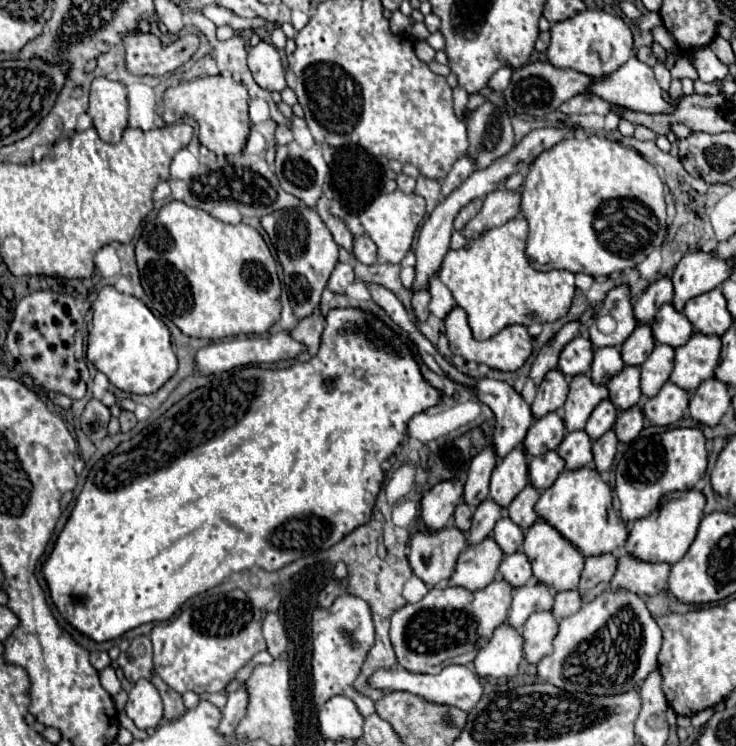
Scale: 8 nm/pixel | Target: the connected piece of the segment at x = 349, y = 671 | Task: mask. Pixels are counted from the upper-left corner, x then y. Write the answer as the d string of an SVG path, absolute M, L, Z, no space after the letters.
M353 594L337 596L337 600L329 608L321 608L321 606L313 608L311 631L313 702L321 708L331 696L341 694L341 696L351 698L357 704L363 718L371 716L375 712L375 702L369 696L363 696L353 688L353 682L357 680L361 672L361 666L365 662L365 656L375 636L369 604Z

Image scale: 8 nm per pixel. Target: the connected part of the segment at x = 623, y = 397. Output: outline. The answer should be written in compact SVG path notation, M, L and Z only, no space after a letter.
M625 366L619 374L615 374L609 382L609 398L619 410L627 410L635 406L641 398L639 388L639 366Z

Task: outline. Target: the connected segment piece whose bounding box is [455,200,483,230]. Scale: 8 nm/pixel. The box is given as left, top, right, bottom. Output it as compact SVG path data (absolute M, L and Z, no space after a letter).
M471 200L471 204L467 204L465 208L461 208L461 212L455 218L455 230L461 230L479 210L481 210L481 200Z

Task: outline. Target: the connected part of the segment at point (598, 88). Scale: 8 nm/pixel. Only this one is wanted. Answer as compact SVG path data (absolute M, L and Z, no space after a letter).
M635 56L627 60L627 64L623 64L619 70L615 70L613 74L607 74L607 76L601 76L601 78L593 78L589 84L587 84L587 90L589 94L595 94L611 104L617 104L617 106L623 106L623 108L629 108L629 110L635 110L635 112L645 112L645 114L673 114L675 112L675 104L671 104L665 96L663 96L663 90L661 86L657 84L655 76L653 76L653 70L639 62Z

